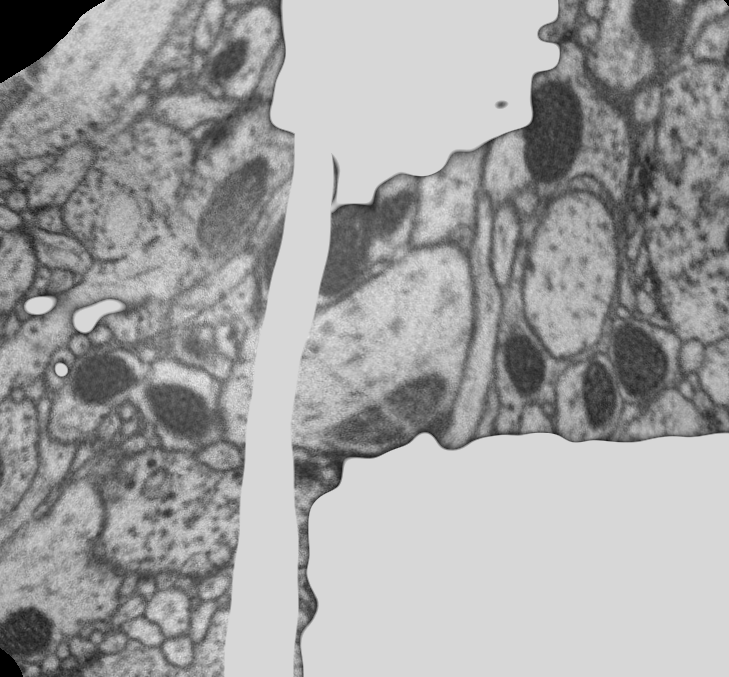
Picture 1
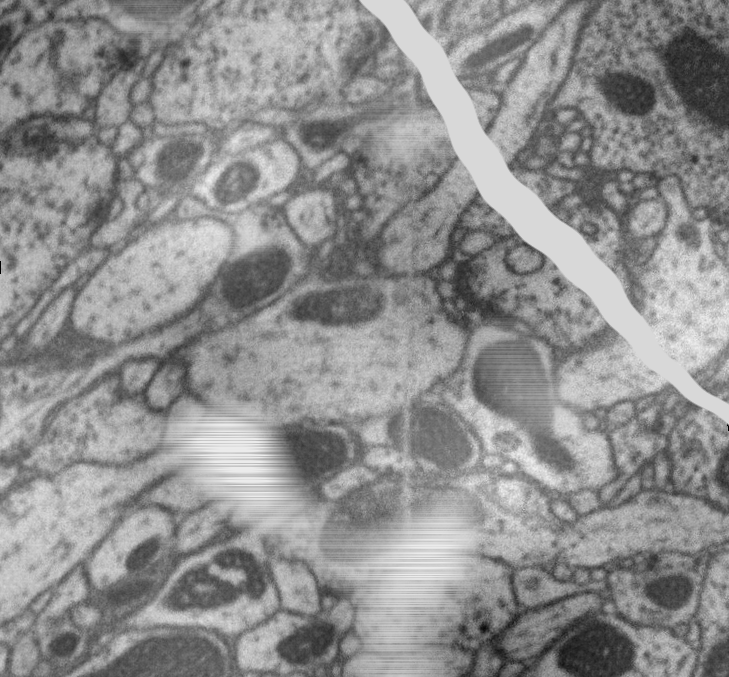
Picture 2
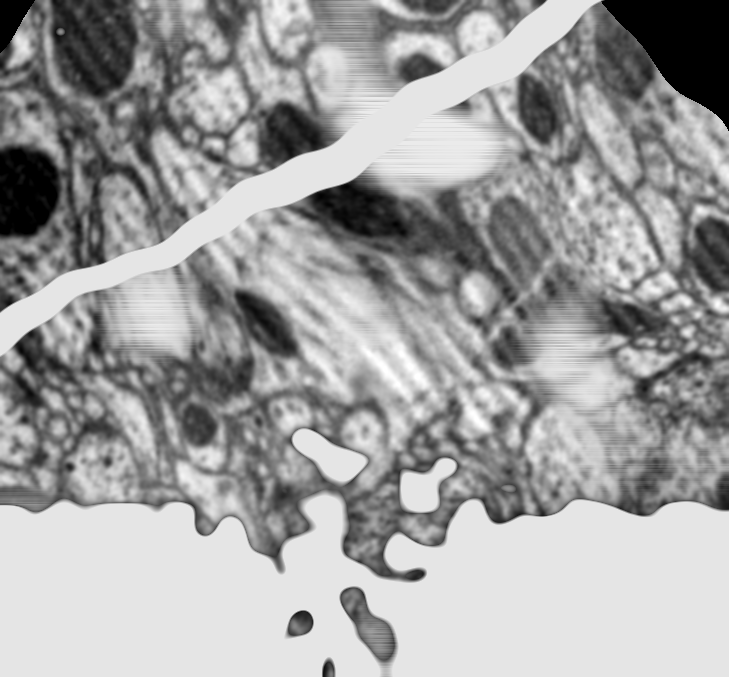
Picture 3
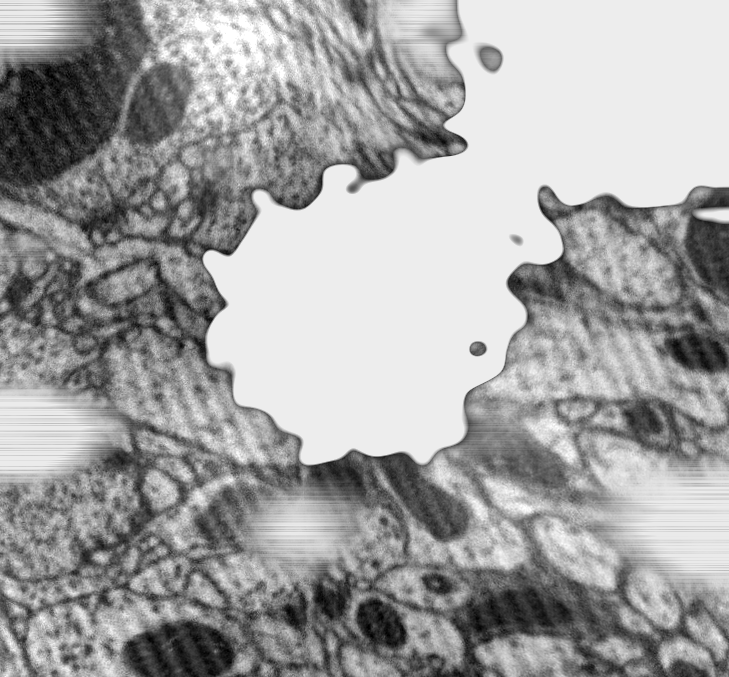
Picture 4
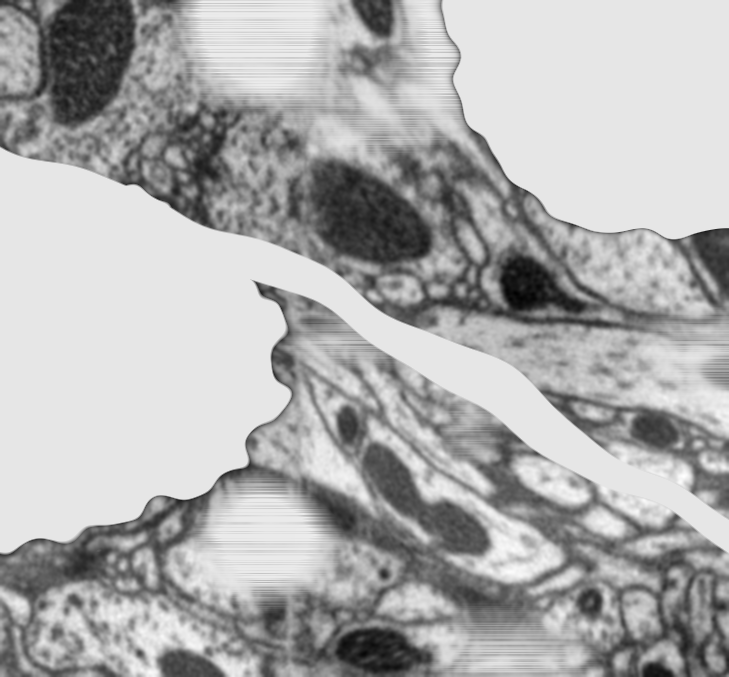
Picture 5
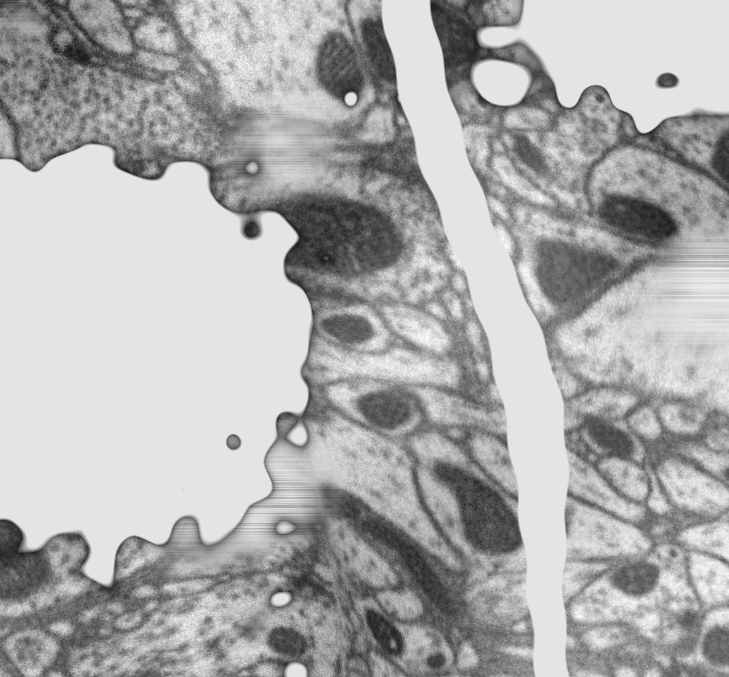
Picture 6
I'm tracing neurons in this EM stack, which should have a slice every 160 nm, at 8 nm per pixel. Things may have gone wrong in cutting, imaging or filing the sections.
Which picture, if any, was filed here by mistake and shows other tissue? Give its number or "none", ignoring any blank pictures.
none

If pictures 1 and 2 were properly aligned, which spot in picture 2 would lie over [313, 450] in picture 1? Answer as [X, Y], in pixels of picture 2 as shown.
[475, 316]

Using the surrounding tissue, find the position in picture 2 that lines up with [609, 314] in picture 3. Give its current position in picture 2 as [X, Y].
[506, 529]

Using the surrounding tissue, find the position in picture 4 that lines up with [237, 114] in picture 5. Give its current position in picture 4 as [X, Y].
[249, 133]

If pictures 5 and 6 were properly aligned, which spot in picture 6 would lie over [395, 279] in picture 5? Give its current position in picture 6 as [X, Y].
[359, 280]

